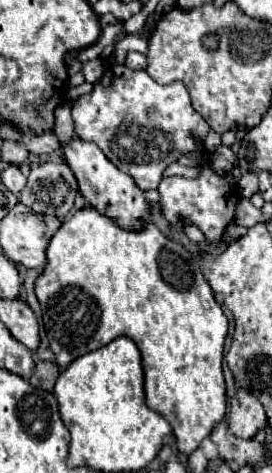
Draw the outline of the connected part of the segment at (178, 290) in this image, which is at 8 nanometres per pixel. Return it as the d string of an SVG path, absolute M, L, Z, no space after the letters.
M86 205L64 219L60 229L48 243L48 263L36 279L36 297L42 307L46 335L56 361L66 369L74 359L108 345L118 335L132 339L142 353L144 391L150 409L162 413L176 435L180 453L198 449L204 437L226 413L226 389L222 375L222 351L228 335L228 319L216 303L210 285L206 283L200 263L184 245L174 243L156 229L152 221L144 221L142 229L122 229L114 219Z

